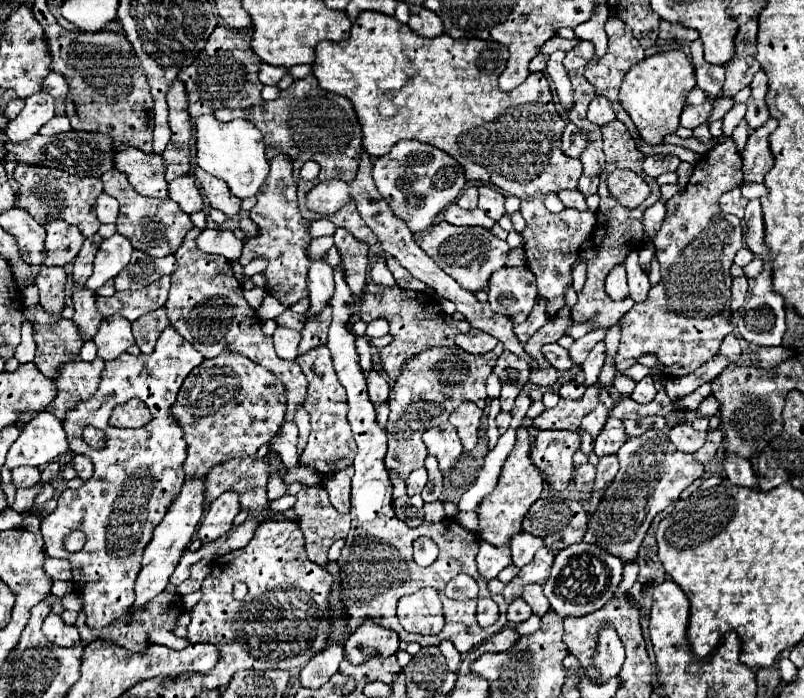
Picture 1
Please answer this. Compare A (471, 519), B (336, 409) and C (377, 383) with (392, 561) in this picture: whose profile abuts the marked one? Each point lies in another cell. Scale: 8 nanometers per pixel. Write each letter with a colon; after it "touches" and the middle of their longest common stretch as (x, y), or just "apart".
A: touches (464, 527)
B: touches (346, 400)
C: touches (368, 391)

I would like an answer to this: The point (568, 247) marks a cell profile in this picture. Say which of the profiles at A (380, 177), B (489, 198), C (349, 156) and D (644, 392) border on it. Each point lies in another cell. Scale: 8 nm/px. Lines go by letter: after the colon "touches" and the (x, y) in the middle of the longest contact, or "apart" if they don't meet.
A: touches (431, 145)
B: touches (497, 188)
C: touches (349, 101)
D: apart

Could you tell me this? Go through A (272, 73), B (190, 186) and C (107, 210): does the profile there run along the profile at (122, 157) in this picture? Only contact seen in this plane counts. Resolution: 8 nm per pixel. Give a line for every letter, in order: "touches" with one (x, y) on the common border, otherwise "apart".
A: apart
B: touches (168, 190)
C: apart

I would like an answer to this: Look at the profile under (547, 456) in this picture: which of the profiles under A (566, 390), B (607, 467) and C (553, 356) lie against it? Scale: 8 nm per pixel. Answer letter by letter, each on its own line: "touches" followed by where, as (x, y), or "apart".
A: apart
B: apart
C: apart

